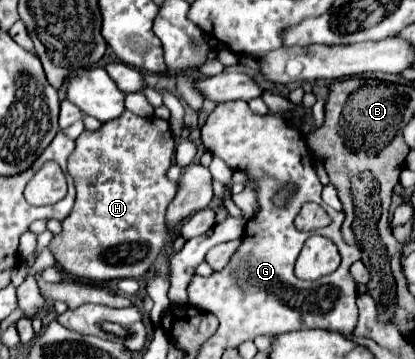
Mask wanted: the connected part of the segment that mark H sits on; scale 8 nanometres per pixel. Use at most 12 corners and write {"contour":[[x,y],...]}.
{"contour":[[128,110],[68,158],[76,202],[50,250],[98,282],[174,240],[166,120]]}

